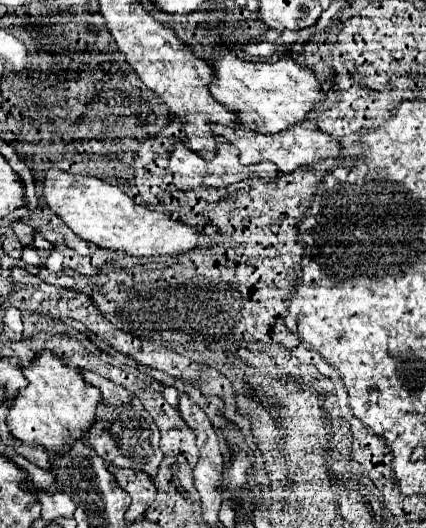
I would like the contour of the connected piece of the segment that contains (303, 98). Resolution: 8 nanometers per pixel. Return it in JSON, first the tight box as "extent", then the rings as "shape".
{"extent":[209,34,325,134],"shape":[[[221,34],[221,42],[213,44],[213,56],[209,66],[213,68],[215,80],[209,84],[213,98],[223,104],[227,110],[233,110],[241,120],[241,126],[249,130],[257,130],[261,134],[275,134],[285,130],[301,120],[305,120],[307,112],[319,104],[325,96],[309,68],[295,64],[289,56],[279,56],[277,62],[257,62],[237,56],[245,48],[245,44],[227,42]]]}

